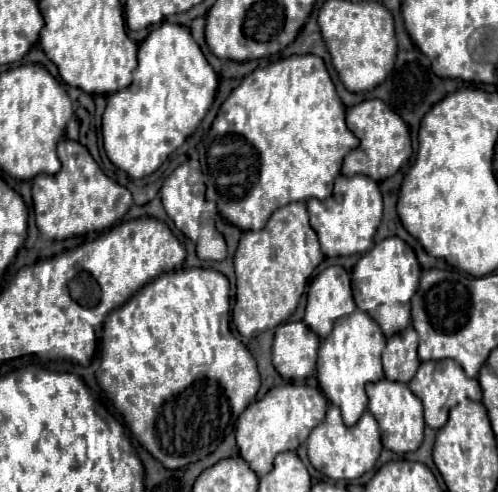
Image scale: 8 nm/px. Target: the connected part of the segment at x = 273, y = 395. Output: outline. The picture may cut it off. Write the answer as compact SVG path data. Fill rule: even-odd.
M283 383L273 387L261 401L253 401L237 421L237 447L241 457L259 475L267 475L273 467L273 459L279 453L295 451L307 441L313 427L325 419L327 399L317 387Z

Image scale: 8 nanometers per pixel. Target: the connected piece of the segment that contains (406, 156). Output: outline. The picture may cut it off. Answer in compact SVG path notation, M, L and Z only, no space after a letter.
M369 99L369 101L363 101L363 103L347 109L347 127L359 139L359 147L353 149L345 157L341 175L347 175L347 177L365 175L365 177L371 177L373 181L381 183L381 181L393 177L401 169L401 165L411 159L413 149L411 149L409 129L405 125L405 121L397 113L393 113L383 101Z

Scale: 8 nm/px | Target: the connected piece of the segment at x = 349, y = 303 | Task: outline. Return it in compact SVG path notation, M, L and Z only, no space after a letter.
M335 265L327 267L313 279L303 321L323 339L329 335L339 317L345 317L355 309L357 305L353 303L351 277L343 267Z

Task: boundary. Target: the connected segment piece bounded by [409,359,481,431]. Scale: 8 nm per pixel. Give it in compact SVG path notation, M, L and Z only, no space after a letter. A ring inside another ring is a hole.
M441 359L441 361L425 361L417 369L415 377L409 383L409 389L413 395L417 395L423 403L425 411L425 423L431 429L441 429L447 421L447 413L453 405L457 405L461 399L471 399L471 401L481 401L481 387L477 379L469 379L461 365L453 359Z

